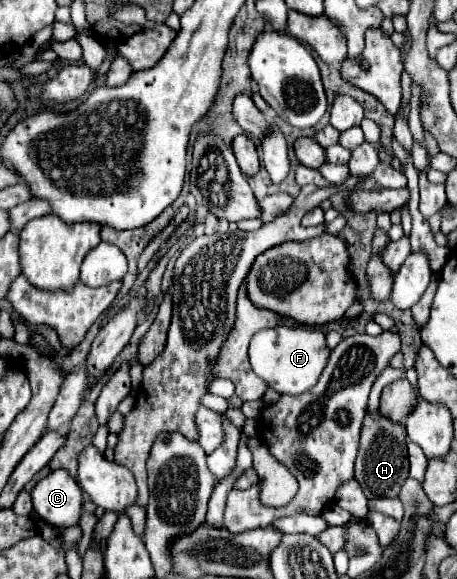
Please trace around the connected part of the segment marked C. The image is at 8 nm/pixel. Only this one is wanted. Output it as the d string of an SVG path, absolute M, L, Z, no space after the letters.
M58 469L46 475L32 489L36 513L56 527L78 525L82 517L82 489L68 471Z

